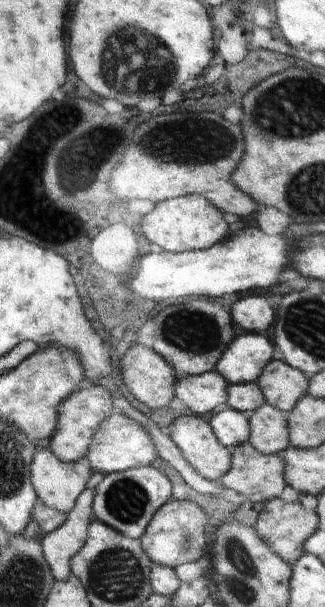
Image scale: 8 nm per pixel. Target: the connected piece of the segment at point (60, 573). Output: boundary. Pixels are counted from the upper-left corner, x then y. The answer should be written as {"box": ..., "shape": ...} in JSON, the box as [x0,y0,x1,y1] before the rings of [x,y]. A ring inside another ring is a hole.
{"box":[41,487,95,582],"shape":[[[87,487],[79,494],[65,522],[53,532],[41,536],[41,550],[56,580],[65,582],[72,574],[72,559],[87,542],[87,528],[91,524],[91,506],[95,489]]]}

